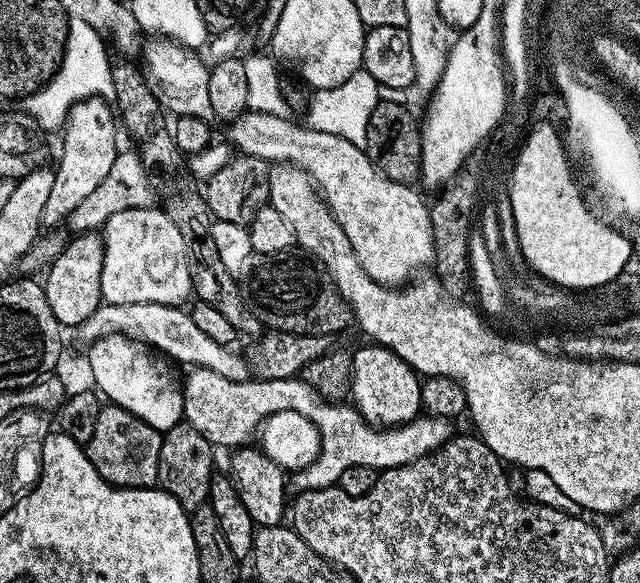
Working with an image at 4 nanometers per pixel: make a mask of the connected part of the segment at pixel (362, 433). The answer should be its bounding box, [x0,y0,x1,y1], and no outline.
[182,367,454,492]

